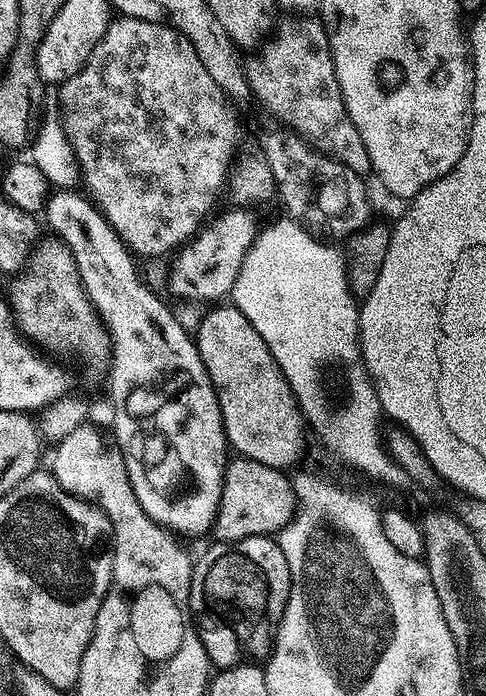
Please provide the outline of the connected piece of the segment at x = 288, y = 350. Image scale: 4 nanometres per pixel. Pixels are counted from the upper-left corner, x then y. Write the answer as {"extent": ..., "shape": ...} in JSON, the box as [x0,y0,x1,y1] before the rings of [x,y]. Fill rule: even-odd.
{"extent":[231,219,382,433],"shape":[[[283,219],[265,232],[263,229],[252,241],[232,287],[231,303],[242,310],[242,314],[250,318],[250,326],[262,334],[262,342],[266,342],[270,354],[274,354],[284,372],[304,419],[312,416],[306,424],[313,433],[382,432],[376,387],[368,379],[364,360],[360,357],[360,309],[357,297],[348,289],[343,255],[296,220]]]}

